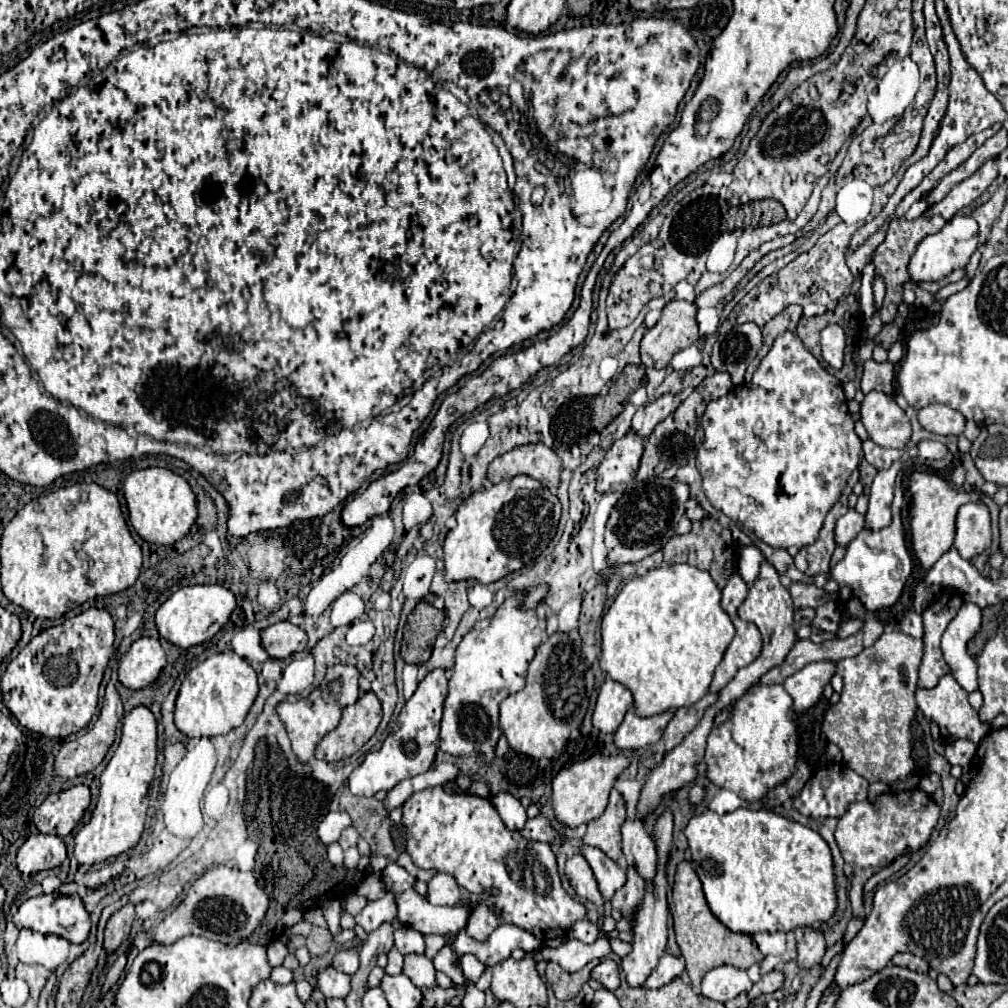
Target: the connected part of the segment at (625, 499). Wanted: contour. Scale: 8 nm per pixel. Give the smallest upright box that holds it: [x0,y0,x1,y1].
[604,478,690,566]

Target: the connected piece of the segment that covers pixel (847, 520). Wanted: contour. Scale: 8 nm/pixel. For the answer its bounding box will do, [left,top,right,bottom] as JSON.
[834,510,864,548]

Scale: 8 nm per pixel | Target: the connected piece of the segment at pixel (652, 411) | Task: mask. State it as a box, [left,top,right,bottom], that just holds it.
[632,394,678,440]

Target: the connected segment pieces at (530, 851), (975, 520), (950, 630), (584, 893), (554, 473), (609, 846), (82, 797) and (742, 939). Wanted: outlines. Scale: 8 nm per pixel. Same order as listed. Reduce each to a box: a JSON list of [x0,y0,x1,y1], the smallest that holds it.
[[402,786,588,940],[954,502,992,560],[942,602,982,692],[566,854,619,939],[488,442,562,492],[584,788,626,862],[34,784,90,836],[672,862,762,992]]

